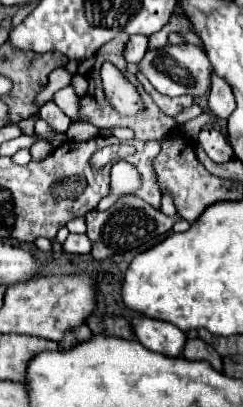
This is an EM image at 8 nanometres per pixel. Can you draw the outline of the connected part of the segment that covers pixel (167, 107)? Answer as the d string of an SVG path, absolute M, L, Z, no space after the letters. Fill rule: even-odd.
M138 74L138 80L142 82L142 86L144 86L144 90L154 98L154 102L158 104L158 108L166 114L166 116L176 116L176 114L180 114L184 108L188 108L188 106L192 106L192 96L178 96L178 98L170 98L170 96L164 96L164 94L160 94L142 74Z

